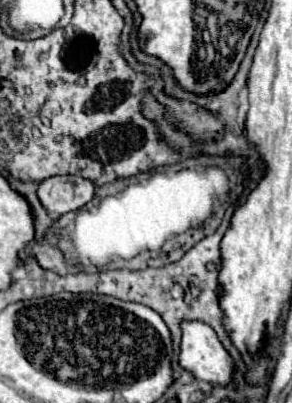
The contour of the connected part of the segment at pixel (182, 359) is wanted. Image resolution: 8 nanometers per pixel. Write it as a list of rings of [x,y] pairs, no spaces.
[[[181,321],[179,365],[193,377],[225,385],[233,379],[233,359],[203,321]]]

